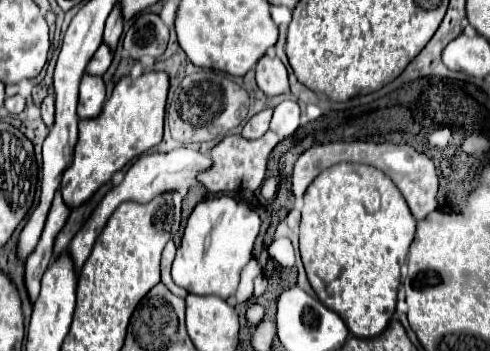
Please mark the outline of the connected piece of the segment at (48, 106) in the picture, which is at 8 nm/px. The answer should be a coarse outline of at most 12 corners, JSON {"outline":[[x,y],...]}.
{"outline":[[54,94],[42,102],[42,120],[54,124]]}

